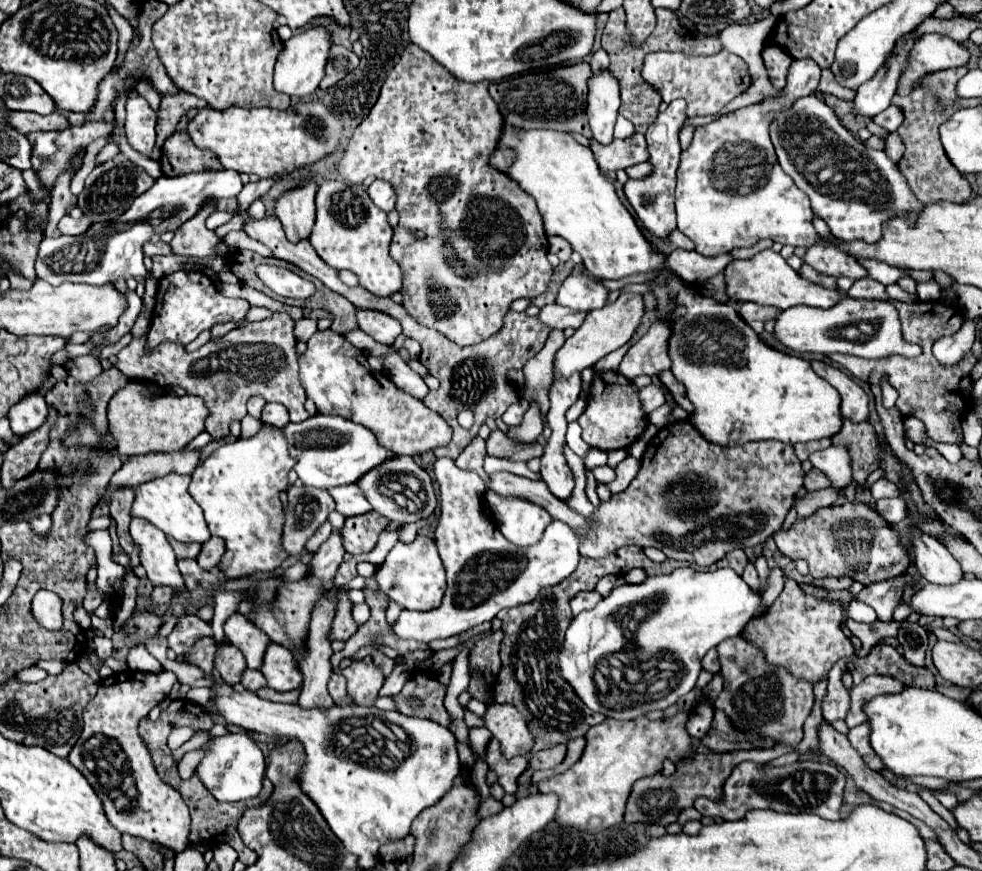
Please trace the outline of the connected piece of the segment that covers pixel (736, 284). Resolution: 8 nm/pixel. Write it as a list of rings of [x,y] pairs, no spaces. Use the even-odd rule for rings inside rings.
[[[761,250],[759,254],[755,254],[749,260],[729,262],[725,268],[725,284],[727,284],[729,300],[777,306],[781,310],[795,306],[795,304],[831,308],[831,306],[835,306],[835,302],[839,302],[839,296],[841,296],[839,290],[825,290],[819,284],[813,284],[807,278],[803,278],[781,258],[781,254],[777,254],[773,250]]]

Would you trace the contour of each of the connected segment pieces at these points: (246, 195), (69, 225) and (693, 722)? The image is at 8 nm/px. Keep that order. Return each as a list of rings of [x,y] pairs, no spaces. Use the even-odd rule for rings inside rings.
[[[261,178],[259,182],[247,182],[247,184],[243,186],[243,190],[239,192],[239,196],[237,196],[239,208],[241,208],[241,210],[247,210],[249,204],[251,204],[253,200],[261,198],[263,194],[267,194],[267,190],[269,190],[273,184],[275,184],[273,178]]]
[[[65,216],[65,218],[59,222],[61,234],[71,234],[71,236],[85,232],[89,226],[91,226],[91,222],[89,222],[85,216],[83,216],[81,220],[73,220],[71,216]]]
[[[709,704],[699,706],[687,720],[687,732],[695,738],[701,738],[709,730],[711,718],[713,718],[713,706],[709,706]]]

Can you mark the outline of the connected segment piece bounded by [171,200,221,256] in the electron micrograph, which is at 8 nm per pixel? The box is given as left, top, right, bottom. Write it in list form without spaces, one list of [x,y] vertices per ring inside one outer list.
[[[207,200],[187,224],[183,224],[177,232],[175,238],[171,240],[173,254],[181,256],[217,256],[217,246],[219,238],[215,232],[205,228],[205,220],[211,212],[217,210],[217,200]]]

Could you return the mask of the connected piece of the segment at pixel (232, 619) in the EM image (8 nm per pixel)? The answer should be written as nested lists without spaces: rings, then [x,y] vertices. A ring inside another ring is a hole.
[[[239,612],[231,614],[225,620],[223,630],[225,630],[225,638],[243,652],[247,666],[259,668],[259,662],[263,660],[263,650],[267,648],[269,642],[267,634]]]

